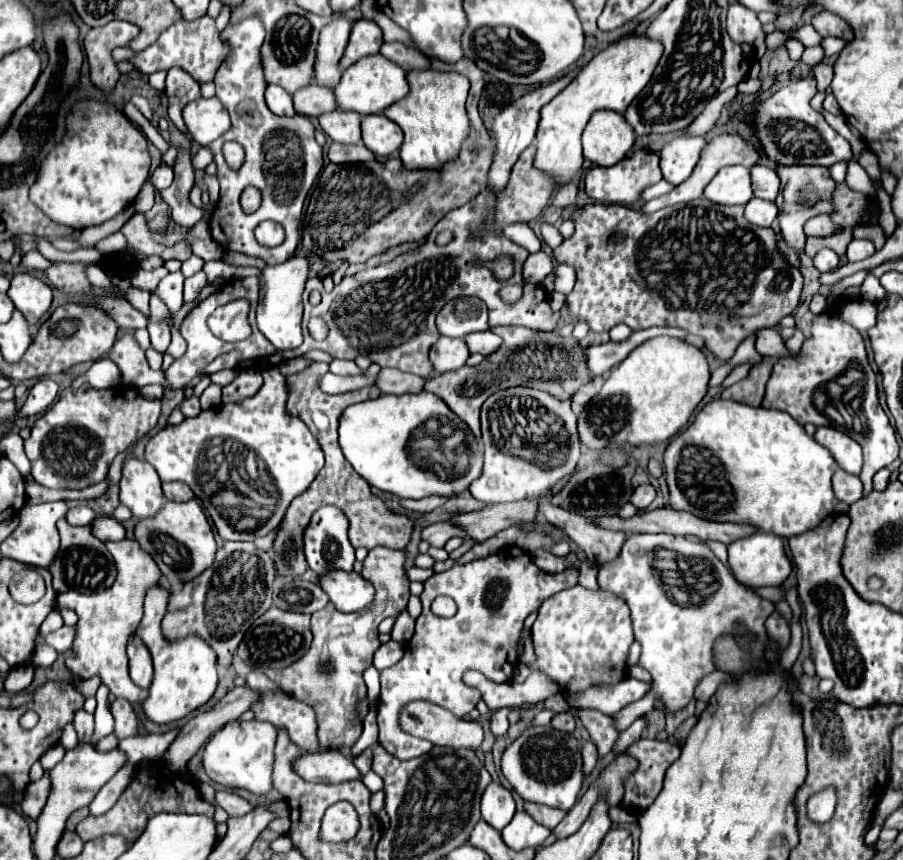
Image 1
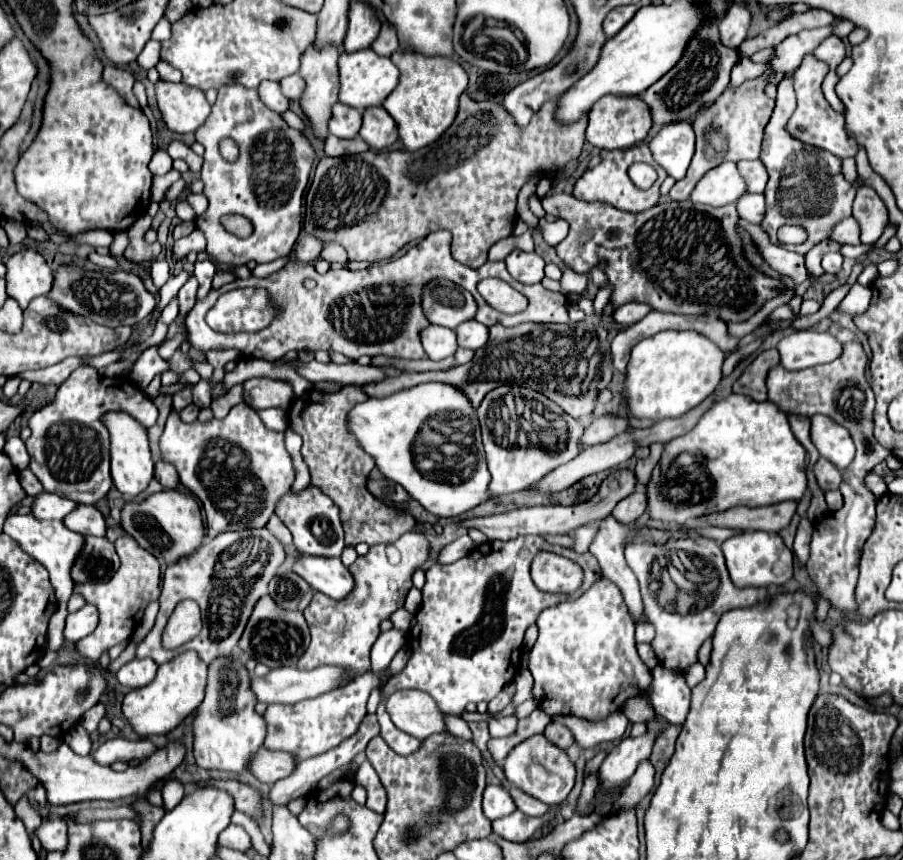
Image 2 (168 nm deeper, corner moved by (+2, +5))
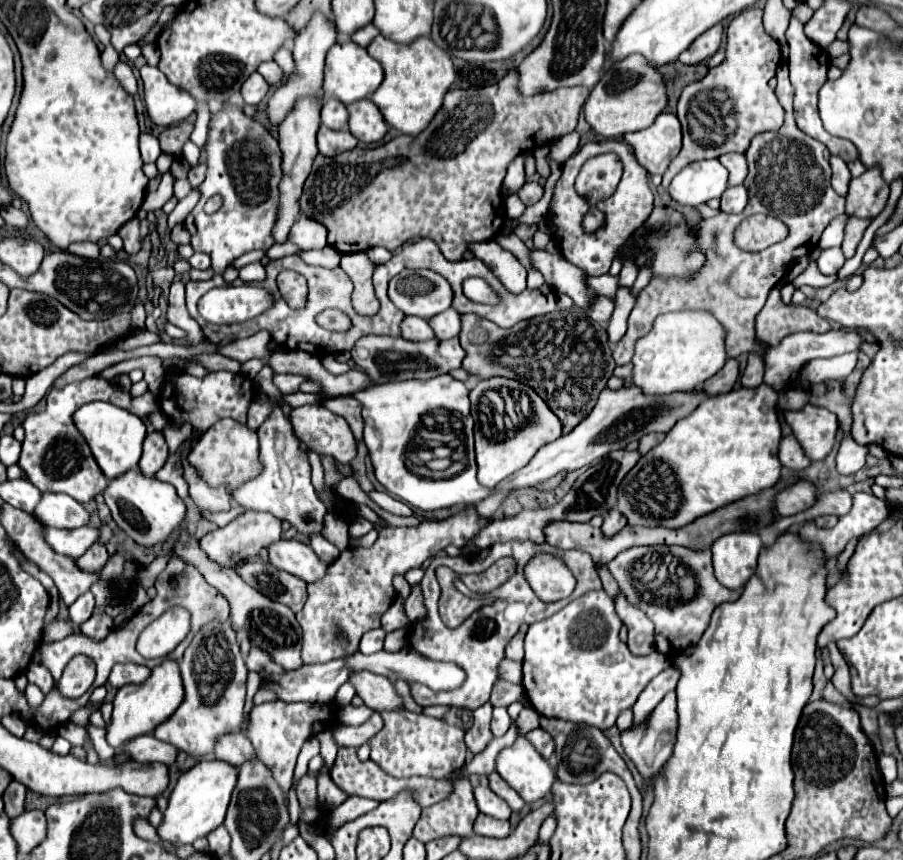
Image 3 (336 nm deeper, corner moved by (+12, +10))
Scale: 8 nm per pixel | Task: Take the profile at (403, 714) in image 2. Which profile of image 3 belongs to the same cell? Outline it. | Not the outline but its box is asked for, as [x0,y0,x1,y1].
[350,670,402,712]

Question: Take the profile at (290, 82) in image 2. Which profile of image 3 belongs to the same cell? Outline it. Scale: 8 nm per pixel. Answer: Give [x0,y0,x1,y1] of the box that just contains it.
[258,60,282,86]

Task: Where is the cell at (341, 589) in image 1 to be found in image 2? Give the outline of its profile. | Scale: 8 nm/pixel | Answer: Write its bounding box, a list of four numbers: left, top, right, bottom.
[294,557,354,599]

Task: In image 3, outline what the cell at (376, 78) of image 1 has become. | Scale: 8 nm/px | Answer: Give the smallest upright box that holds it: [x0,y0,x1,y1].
[324,40,384,104]

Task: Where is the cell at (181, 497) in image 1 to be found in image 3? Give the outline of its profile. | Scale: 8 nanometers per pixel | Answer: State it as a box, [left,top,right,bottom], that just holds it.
[138,430,168,476]

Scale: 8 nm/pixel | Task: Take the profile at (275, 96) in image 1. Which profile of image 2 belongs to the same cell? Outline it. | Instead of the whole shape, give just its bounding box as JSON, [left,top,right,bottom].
[258,81,290,113]

